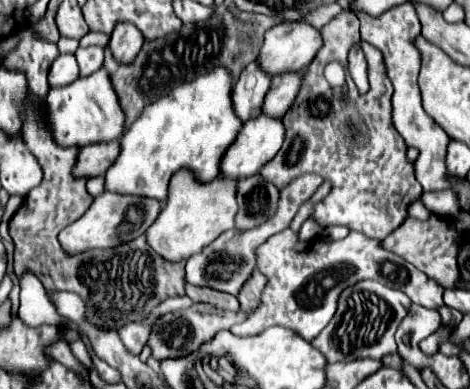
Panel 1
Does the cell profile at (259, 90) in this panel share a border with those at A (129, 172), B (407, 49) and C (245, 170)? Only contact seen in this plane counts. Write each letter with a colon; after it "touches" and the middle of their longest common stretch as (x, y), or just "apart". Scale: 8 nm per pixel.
A: touches (232, 105)
B: apart
C: touches (251, 118)

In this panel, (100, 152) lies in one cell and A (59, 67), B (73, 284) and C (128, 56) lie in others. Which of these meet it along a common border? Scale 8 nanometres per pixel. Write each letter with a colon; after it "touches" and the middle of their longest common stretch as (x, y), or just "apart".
A: apart
B: touches (73, 166)
C: apart

